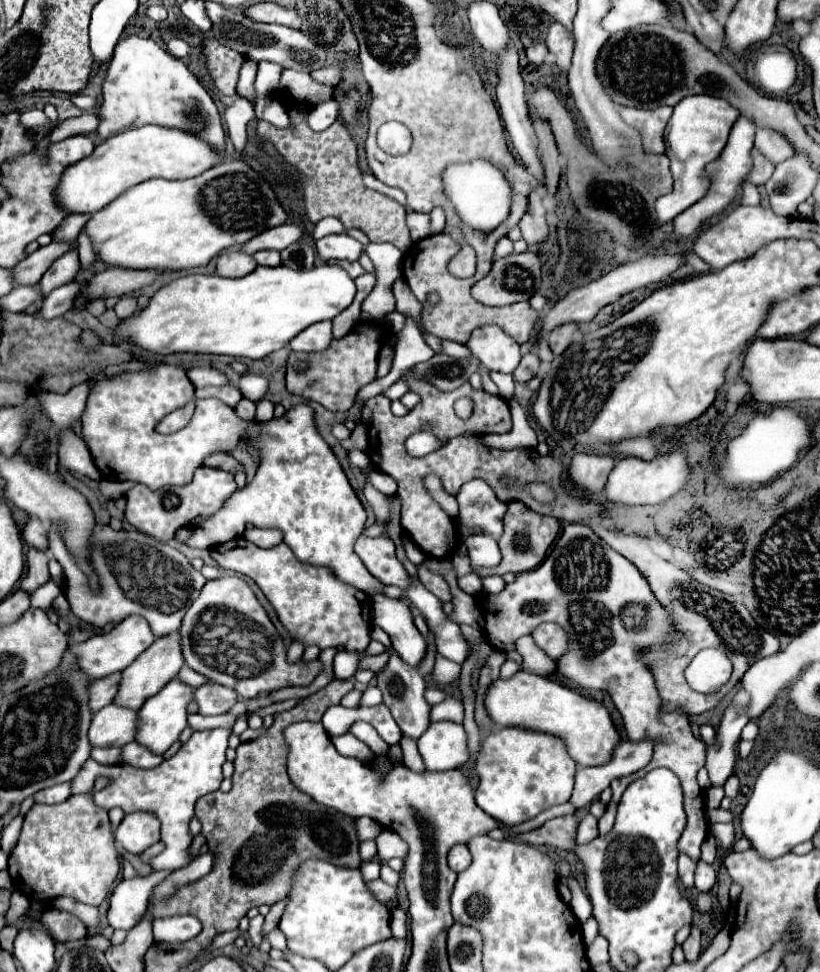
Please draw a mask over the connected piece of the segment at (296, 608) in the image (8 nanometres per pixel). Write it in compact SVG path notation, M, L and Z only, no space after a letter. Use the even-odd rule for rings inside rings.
M243 537L211 549L211 557L223 567L251 577L265 597L275 607L281 623L305 645L319 645L321 649L339 647L349 651L363 651L369 645L371 625L371 595L341 583L327 567L313 567L301 563L285 543L271 549L261 549Z

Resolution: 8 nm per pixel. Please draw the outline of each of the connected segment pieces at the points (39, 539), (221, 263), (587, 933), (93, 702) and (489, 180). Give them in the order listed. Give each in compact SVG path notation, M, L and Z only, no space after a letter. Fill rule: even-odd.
M29 519L29 523L23 529L23 539L29 547L47 551L49 549L49 537L47 537L47 525L39 519Z
M229 251L219 255L217 259L217 275L221 277L245 277L257 267L253 255L245 255L241 251Z
M591 917L589 921L585 921L583 923L583 941L585 941L585 945L589 947L589 943L593 943L593 939L599 935L599 925L597 925L597 921Z
M113 673L105 679L93 681L91 687L89 687L89 695L91 695L89 707L91 707L91 711L99 711L105 705L109 705L119 691L119 683L121 683L121 673Z
M477 159L471 163L449 165L443 173L443 185L445 185L445 195L451 199L457 215L471 229L493 231L509 215L511 187L509 187L505 175L495 165L491 165L489 161Z

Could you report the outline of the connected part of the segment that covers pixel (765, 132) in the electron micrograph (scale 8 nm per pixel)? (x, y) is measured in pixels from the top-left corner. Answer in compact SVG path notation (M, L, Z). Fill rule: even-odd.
M757 129L757 137L755 137L755 147L761 151L761 155L765 155L773 165L793 157L793 147L775 131L769 129Z

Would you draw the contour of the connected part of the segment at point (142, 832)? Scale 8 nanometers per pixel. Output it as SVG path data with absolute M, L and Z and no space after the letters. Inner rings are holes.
M129 813L115 831L115 839L133 855L141 855L159 841L159 819L151 813Z

